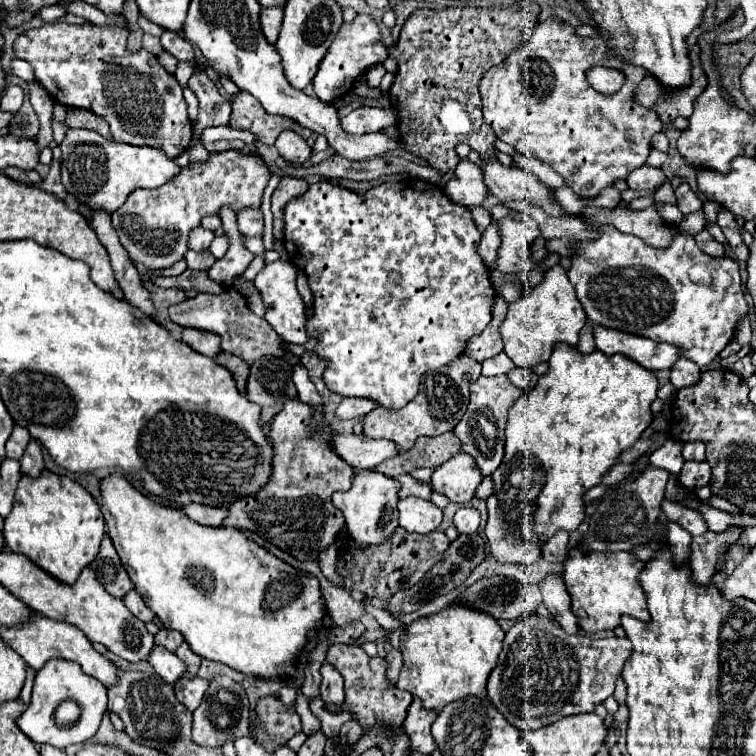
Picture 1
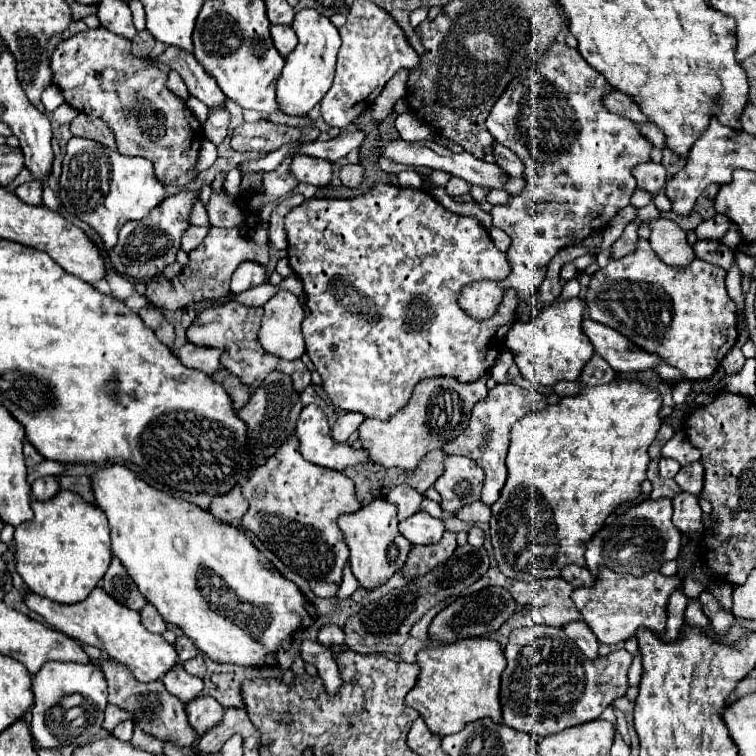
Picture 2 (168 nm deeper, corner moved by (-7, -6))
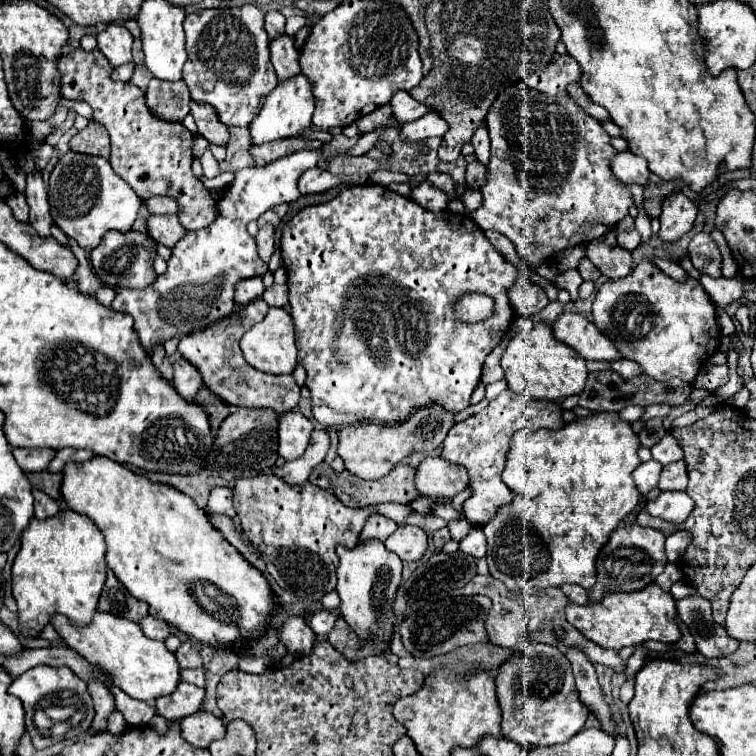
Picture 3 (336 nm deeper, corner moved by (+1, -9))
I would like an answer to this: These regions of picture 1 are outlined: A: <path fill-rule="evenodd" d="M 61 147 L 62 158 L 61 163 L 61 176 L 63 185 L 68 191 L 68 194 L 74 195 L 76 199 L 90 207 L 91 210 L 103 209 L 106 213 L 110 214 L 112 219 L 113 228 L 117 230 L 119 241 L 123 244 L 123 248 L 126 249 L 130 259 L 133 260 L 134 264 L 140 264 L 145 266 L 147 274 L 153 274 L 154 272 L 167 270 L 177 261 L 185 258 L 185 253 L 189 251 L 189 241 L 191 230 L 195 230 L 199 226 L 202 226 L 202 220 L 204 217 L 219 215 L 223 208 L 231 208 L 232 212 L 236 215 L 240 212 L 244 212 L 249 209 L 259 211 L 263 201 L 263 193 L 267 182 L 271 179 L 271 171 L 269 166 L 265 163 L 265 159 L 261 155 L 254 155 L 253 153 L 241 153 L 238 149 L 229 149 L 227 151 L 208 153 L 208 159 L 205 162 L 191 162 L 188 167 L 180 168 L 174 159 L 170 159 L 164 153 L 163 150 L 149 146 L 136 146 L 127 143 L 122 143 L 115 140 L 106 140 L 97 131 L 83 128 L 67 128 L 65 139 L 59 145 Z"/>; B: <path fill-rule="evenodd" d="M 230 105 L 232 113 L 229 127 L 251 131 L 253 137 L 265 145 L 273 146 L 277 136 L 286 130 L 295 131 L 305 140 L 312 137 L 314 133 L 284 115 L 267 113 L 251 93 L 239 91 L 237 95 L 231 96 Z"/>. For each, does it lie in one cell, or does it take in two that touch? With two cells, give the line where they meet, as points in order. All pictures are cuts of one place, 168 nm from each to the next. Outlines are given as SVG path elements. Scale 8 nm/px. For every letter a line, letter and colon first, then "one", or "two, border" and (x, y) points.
A: two, border (180, 168), (169, 180), (154, 188), (135, 188), (110, 214)
B: one

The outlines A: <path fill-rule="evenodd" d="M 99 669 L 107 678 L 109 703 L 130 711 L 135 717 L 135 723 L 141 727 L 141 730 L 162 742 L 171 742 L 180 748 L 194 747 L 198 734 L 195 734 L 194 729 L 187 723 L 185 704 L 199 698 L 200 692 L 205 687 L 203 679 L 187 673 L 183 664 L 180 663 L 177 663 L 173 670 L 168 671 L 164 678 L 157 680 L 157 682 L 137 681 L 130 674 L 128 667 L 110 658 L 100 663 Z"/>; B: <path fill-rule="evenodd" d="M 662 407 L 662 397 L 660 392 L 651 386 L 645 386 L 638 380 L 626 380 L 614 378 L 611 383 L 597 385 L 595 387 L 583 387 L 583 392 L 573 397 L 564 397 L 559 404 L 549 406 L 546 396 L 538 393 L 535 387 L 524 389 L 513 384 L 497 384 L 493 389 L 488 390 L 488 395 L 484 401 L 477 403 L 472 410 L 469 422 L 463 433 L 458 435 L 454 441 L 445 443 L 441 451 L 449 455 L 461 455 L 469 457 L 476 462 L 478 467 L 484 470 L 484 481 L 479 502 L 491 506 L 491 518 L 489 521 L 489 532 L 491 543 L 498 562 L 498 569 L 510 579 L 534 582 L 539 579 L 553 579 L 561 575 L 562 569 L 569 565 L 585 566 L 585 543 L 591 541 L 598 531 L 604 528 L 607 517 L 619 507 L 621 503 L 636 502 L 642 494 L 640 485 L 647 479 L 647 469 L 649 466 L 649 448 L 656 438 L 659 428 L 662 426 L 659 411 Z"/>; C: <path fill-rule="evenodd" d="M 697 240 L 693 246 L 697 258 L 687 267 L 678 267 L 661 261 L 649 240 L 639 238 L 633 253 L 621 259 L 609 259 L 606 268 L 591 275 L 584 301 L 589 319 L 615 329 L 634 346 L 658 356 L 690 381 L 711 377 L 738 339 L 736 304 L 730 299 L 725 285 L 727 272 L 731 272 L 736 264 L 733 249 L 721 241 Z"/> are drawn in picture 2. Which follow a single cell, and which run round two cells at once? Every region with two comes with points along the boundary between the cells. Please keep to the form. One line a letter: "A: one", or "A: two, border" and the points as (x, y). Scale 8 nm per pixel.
A: two, border (161, 679), (164, 687), (184, 704)
B: two, border (548, 406), (528, 412), (511, 427), (505, 455), (506, 480), (497, 501), (491, 506)
C: two, border (696, 258), (701, 258), (720, 266), (726, 272)

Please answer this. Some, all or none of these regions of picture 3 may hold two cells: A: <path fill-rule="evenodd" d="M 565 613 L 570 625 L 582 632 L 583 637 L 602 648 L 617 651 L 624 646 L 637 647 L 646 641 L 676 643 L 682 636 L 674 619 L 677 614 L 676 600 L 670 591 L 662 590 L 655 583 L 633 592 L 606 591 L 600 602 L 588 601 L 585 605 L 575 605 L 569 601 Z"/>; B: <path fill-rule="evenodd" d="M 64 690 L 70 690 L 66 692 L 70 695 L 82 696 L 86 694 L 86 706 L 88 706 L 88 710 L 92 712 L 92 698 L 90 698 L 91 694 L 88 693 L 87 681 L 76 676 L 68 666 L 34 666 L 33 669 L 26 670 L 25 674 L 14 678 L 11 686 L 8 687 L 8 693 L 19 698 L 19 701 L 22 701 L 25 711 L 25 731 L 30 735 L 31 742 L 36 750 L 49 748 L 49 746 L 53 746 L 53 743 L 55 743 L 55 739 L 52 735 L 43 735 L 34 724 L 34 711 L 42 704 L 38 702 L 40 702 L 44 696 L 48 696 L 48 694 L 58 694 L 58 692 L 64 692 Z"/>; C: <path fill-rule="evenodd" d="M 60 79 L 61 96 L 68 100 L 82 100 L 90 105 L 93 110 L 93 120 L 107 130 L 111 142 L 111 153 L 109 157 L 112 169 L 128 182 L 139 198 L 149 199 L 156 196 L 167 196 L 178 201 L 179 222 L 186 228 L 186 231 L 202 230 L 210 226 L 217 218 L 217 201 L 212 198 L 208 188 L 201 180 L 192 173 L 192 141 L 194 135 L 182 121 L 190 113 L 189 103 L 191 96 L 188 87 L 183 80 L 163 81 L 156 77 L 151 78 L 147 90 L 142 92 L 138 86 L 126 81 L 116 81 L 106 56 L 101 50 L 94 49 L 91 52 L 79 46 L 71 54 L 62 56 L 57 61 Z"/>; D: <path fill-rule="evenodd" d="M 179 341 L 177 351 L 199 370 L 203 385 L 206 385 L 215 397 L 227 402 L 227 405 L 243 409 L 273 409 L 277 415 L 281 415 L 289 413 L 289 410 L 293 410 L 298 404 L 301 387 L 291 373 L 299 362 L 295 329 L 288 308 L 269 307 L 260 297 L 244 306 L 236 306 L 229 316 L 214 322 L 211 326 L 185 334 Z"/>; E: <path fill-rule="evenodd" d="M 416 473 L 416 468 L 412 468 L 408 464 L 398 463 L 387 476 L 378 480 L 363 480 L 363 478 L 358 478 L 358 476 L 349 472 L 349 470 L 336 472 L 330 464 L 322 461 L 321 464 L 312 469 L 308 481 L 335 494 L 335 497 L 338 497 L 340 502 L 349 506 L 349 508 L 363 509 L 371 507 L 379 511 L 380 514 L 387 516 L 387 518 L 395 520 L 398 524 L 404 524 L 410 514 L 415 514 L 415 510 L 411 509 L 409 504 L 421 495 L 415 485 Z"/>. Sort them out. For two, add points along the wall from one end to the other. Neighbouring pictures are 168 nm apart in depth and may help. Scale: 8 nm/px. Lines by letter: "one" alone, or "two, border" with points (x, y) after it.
A: one
B: one
C: two, border (145, 92), (145, 104), (154, 114), (164, 119), (181, 122)
D: two, border (269, 307), (265, 315), (241, 336), (238, 345), (242, 356), (256, 369), (290, 374)
E: two, border (408, 505), (398, 502), (380, 502), (374, 507)

